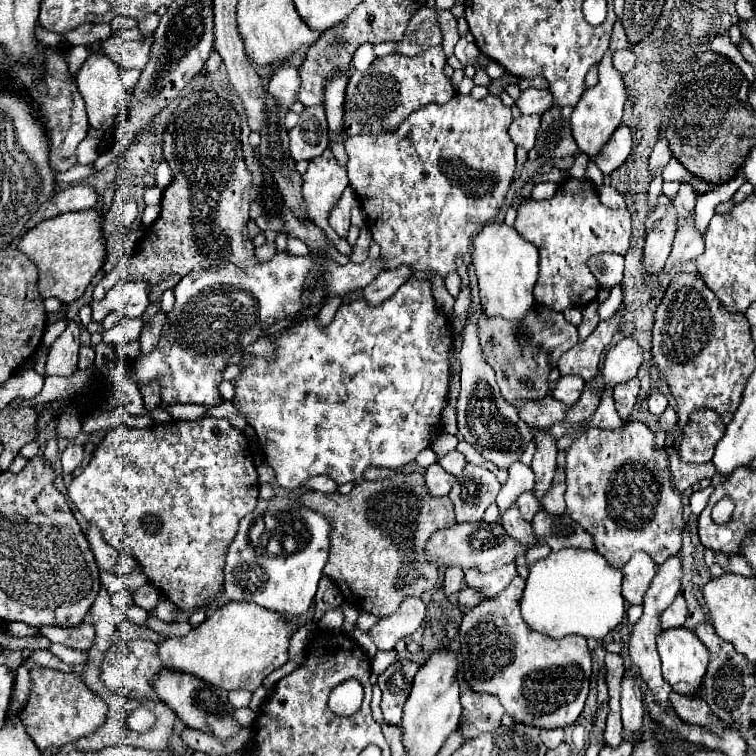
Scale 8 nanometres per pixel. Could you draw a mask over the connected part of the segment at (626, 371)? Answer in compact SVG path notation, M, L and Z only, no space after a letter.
M626 337L622 341L618 341L606 355L604 367L602 367L602 375L606 385L618 385L618 383L626 383L630 381L638 367L642 365L644 357L642 357L642 347Z

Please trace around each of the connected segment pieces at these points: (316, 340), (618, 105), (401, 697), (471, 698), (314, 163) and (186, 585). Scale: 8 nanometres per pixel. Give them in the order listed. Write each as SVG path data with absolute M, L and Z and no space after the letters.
M408 279L390 299L386 299L380 305L366 305L364 297L354 299L350 303L342 303L332 323L326 327L320 327L318 317L308 317L296 323L294 327L290 327L288 331L284 331L280 337L274 339L274 359L254 355L248 361L248 365L242 369L240 377L232 381L234 391L236 391L232 401L234 401L234 407L244 415L248 425L256 431L264 459L276 471L276 481L280 483L280 487L296 489L296 487L302 487L310 477L316 477L316 475L326 475L334 479L338 485L344 485L348 481L362 477L362 473L368 467L386 467L386 469L404 467L406 463L414 461L422 449L430 447L442 431L442 409L448 403L448 393L450 393L450 387L448 387L450 359L448 357L450 357L454 337L448 325L450 325L448 317L438 311L438 305L432 297L430 281L428 279Z
M610 50L602 57L602 61L598 65L598 71L600 71L598 73L598 83L592 89L584 91L584 95L576 103L576 107L572 111L572 117L570 117L572 135L578 143L578 147L588 157L594 157L602 149L602 145L606 145L606 141L610 139L614 129L622 123L622 109L624 109L624 101L626 101L626 85L622 81L622 75L612 65L612 52Z
M400 659L392 663L380 677L378 687L382 689L382 713L386 723L398 725L402 721L404 703L410 695L414 675L420 663L412 659Z
M464 691L462 693L462 735L466 739L478 737L484 731L496 731L504 717L504 707L500 705L498 697L488 693Z
M328 147L322 155L314 157L304 173L302 193L310 219L318 227L328 227L328 213L338 203L338 197L348 185L346 167L340 165Z
M226 419L168 421L146 429L120 425L108 431L96 447L90 465L68 485L68 499L88 521L100 527L104 541L140 563L144 575L160 595L184 611L194 611L208 607L222 591L224 555L238 531L240 517L256 507L258 473L246 435Z

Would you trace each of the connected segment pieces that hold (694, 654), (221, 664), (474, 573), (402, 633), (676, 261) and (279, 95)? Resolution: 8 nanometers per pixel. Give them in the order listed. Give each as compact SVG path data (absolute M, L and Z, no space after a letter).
M686 627L664 629L656 641L664 679L676 693L692 695L704 681L708 649L696 633Z
M226 603L186 637L170 637L160 643L162 667L184 671L220 689L256 691L264 677L288 661L288 641L296 631L284 615L252 603Z
M515 562L486 573L478 569L464 570L464 578L468 587L478 587L489 598L496 597L516 576L518 576L518 571Z
M408 597L400 603L398 611L382 617L372 629L370 635L380 651L394 649L396 641L402 637L410 637L426 617L426 605L420 597Z
M692 215L686 219L684 227L674 237L672 251L670 251L670 257L666 261L664 273L674 269L674 267L678 267L678 265L694 261L702 253L702 249L704 249L704 237L698 235L698 231L690 225L690 219L692 219Z
M284 63L280 69L274 71L274 75L270 77L270 85L268 85L268 93L282 103L284 107L292 107L296 103L298 97L298 89L300 89L300 75L298 69Z

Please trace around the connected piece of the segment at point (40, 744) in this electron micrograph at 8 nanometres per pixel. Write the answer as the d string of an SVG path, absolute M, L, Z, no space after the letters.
M26 661L30 671L30 695L20 711L20 721L24 721L26 733L32 737L40 751L52 747L62 747L74 743L76 739L92 735L106 720L106 703L84 685L82 677L76 673L62 673L58 669L44 669Z

